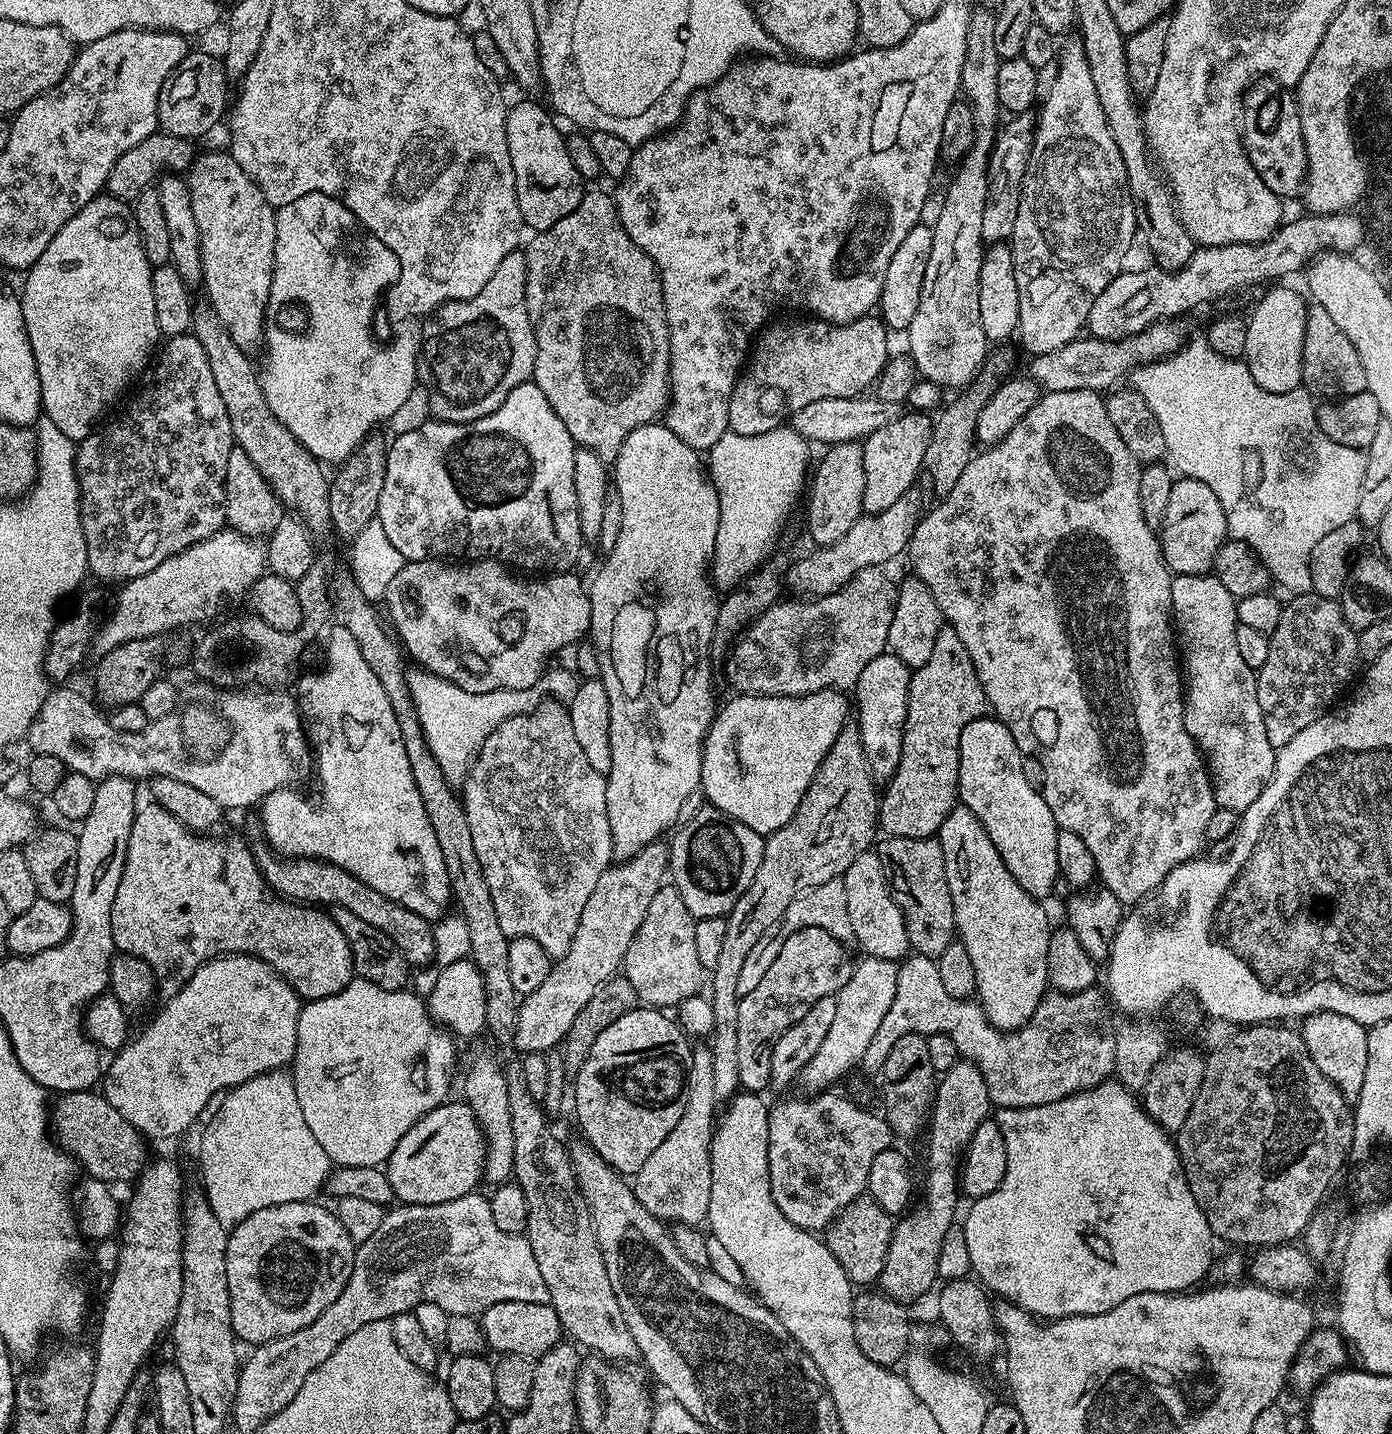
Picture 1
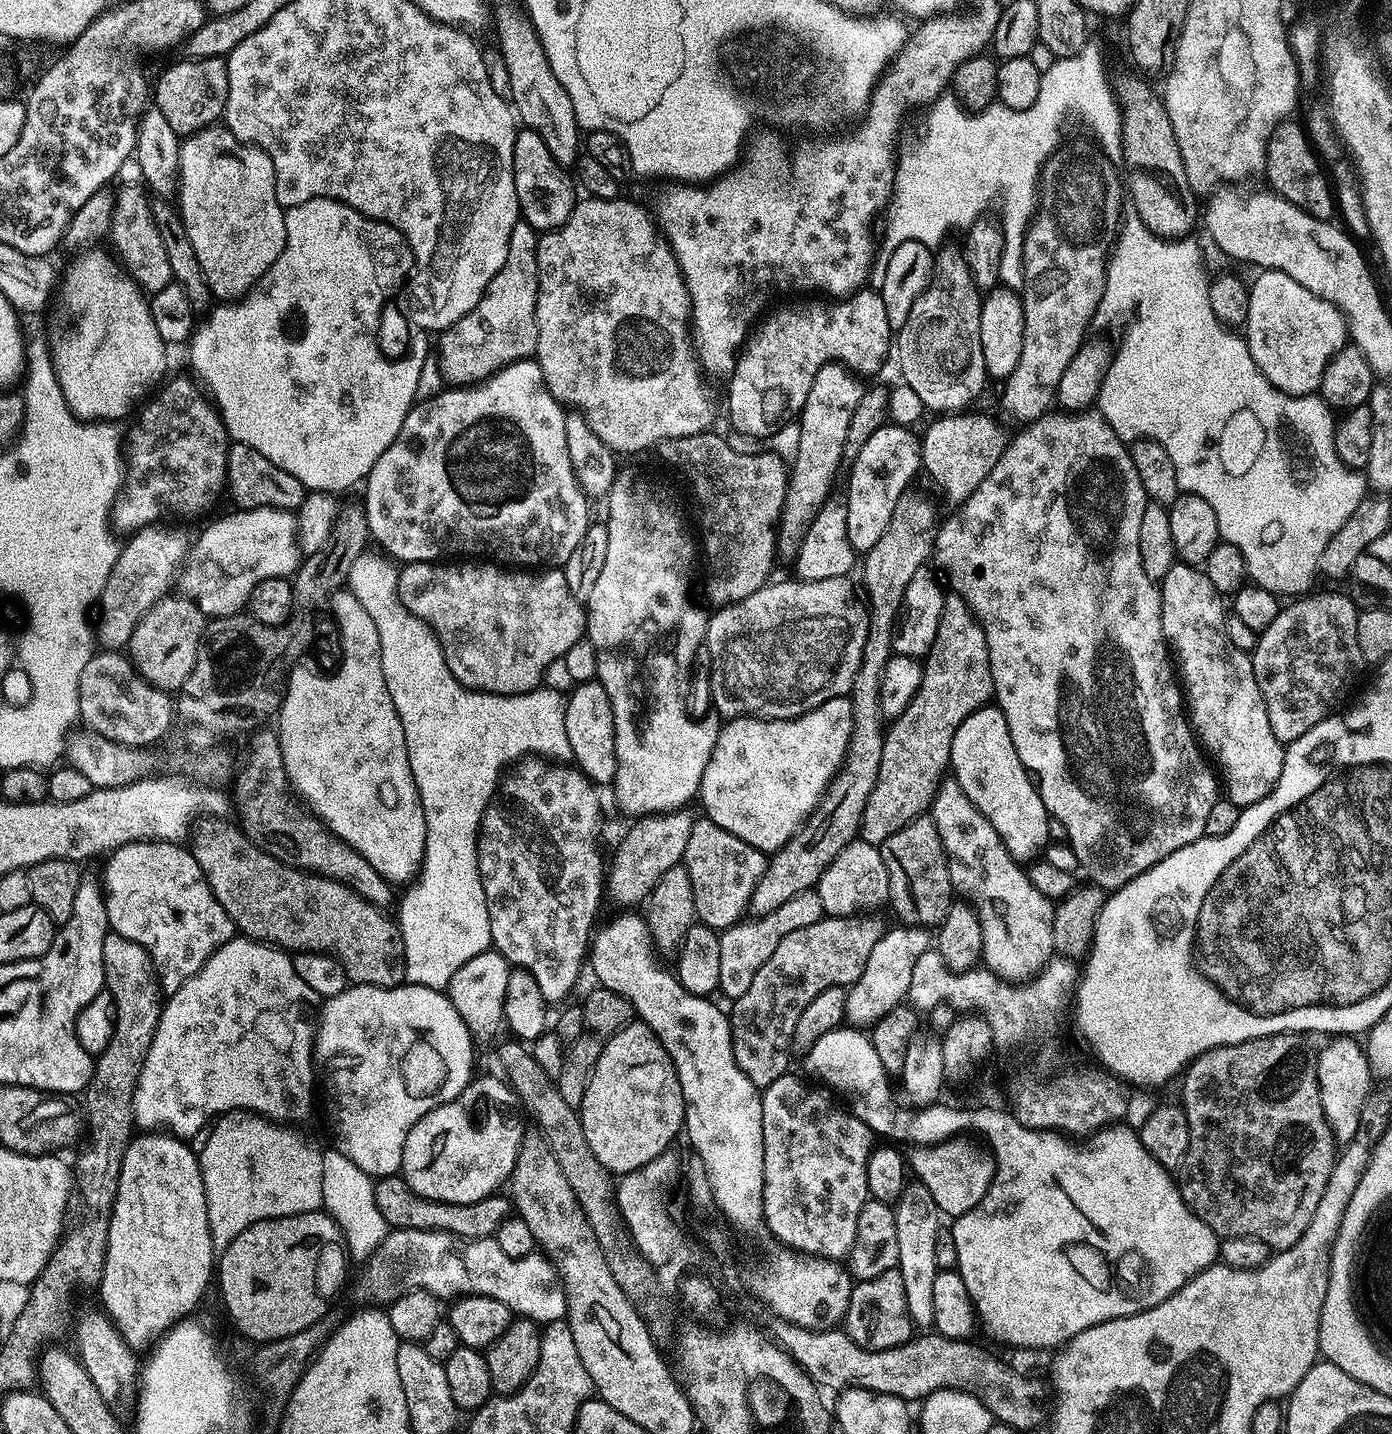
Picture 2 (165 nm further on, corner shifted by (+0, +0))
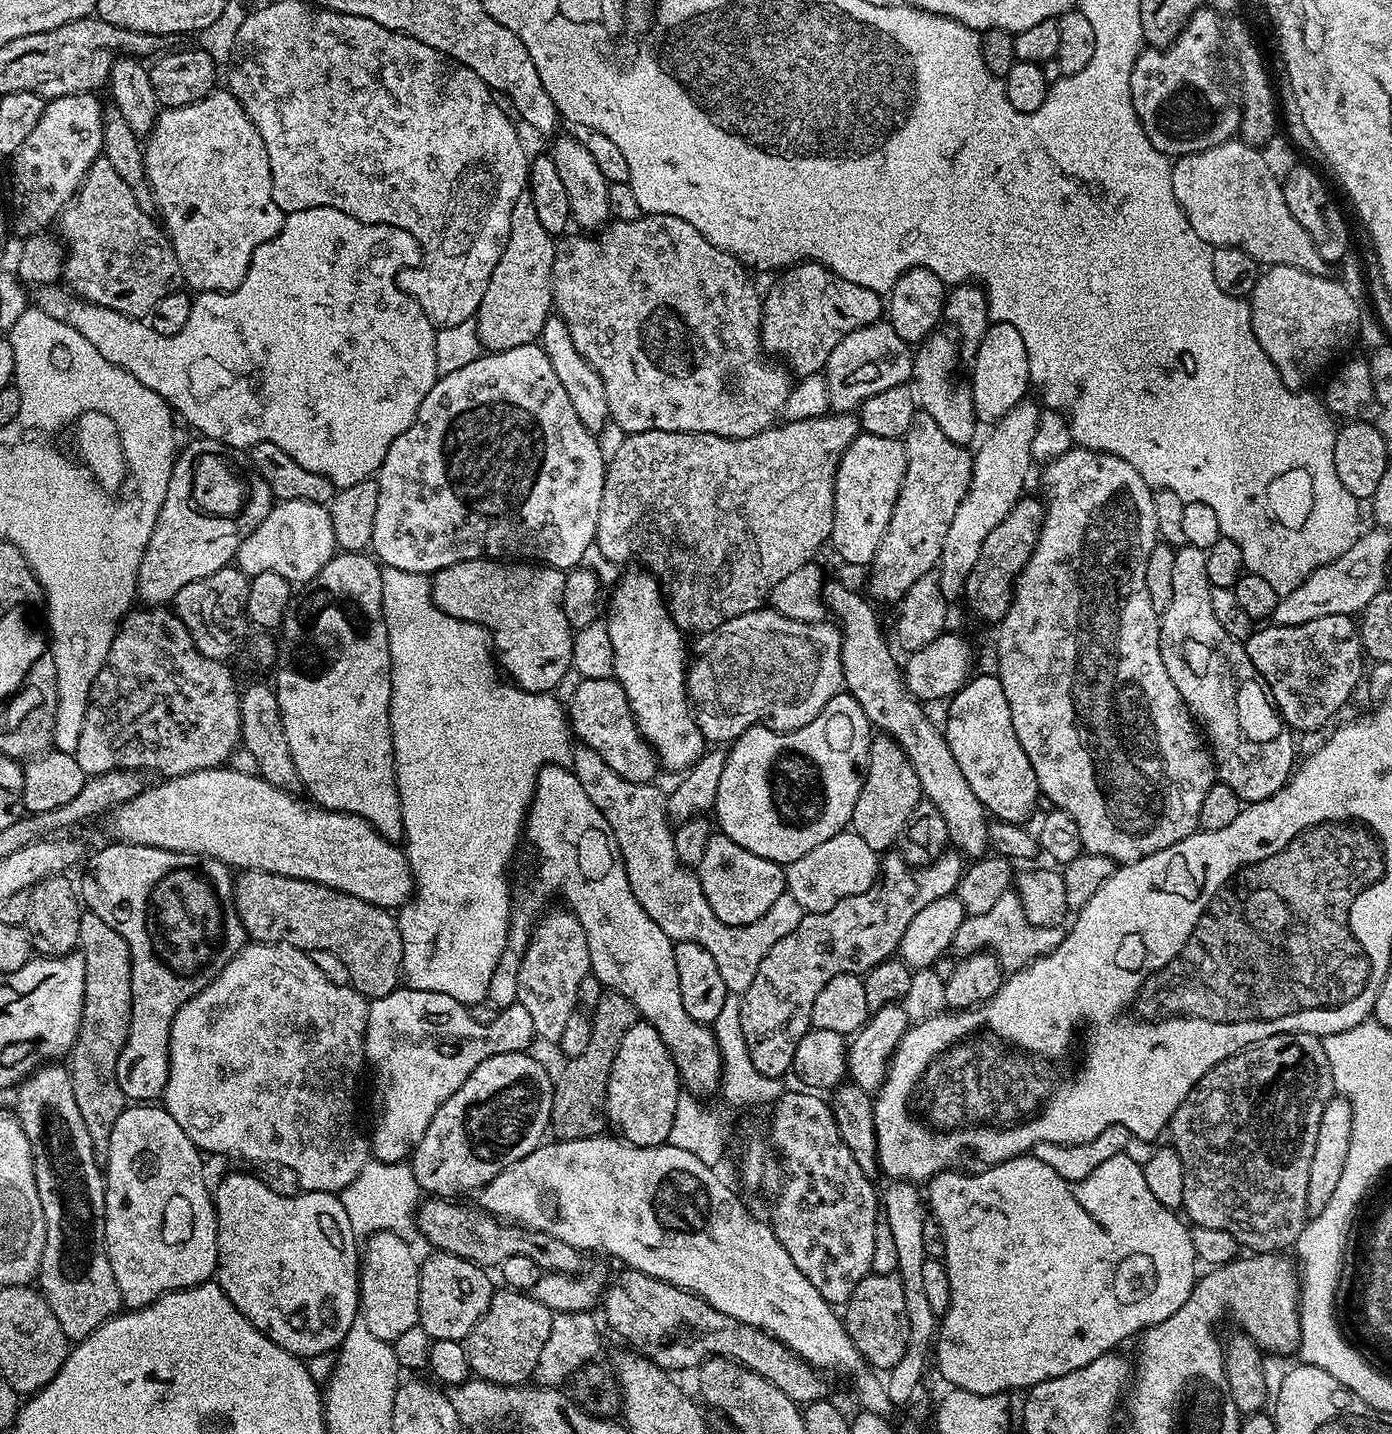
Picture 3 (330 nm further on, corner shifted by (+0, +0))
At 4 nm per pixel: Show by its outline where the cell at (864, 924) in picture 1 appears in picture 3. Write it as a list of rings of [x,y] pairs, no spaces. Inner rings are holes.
[[[845,830],[834,834],[834,838],[826,838],[826,842],[822,842],[822,846],[814,846],[814,850],[810,850],[810,854],[802,854],[802,858],[787,865],[786,890],[798,901],[798,906],[804,908],[805,913],[825,912],[838,906],[838,902],[842,902],[842,898],[850,898],[854,894],[862,894],[866,890],[870,890],[879,877],[880,865],[878,854],[874,850],[870,850],[870,846],[866,846],[866,842],[862,842],[862,838],[858,838],[856,832]]]

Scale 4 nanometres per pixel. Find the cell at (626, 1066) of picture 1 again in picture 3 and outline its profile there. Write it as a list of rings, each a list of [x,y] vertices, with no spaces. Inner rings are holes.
[[[643,1022],[630,1026],[626,1038],[622,1038],[622,1046],[618,1046],[614,1066],[610,1066],[607,1123],[611,1127],[613,1124],[627,1143],[638,1148],[655,1148],[668,1139],[681,1095],[680,1071],[670,1050],[666,1050],[666,1042],[662,1042],[662,1034]]]

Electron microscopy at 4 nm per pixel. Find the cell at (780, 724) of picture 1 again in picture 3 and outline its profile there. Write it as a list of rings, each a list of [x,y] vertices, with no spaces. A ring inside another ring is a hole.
[[[841,694],[830,698],[820,713],[806,726],[792,732],[775,732],[772,728],[748,728],[727,749],[728,758],[718,782],[714,820],[719,831],[750,854],[787,866],[826,838],[845,831],[851,825],[854,806],[868,770],[868,748],[874,739],[873,725],[868,723],[862,706],[853,696]]]

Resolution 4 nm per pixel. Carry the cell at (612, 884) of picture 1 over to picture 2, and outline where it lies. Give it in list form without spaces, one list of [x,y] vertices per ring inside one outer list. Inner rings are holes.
[[[675,810],[673,812],[661,812],[650,816],[639,817],[635,821],[633,828],[620,840],[620,849],[616,852],[612,864],[610,860],[610,871],[606,876],[606,888],[613,892],[618,899],[622,900],[626,906],[636,906],[639,900],[647,901],[652,895],[654,886],[670,866],[681,863],[684,859],[686,842],[690,842],[690,830],[694,823],[694,816],[688,810]]]

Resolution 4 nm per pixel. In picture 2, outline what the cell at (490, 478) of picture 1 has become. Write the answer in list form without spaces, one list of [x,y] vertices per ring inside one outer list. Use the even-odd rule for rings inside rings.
[[[535,359],[519,360],[517,364],[507,364],[499,372],[487,380],[471,386],[452,386],[442,390],[428,400],[420,400],[413,404],[406,414],[406,422],[402,422],[402,430],[398,438],[374,462],[368,479],[363,485],[364,516],[368,519],[368,531],[371,539],[381,544],[379,547],[393,561],[411,562],[413,560],[439,561],[441,558],[456,558],[461,552],[464,558],[491,558],[504,566],[523,566],[528,570],[552,570],[567,564],[568,559],[576,552],[582,542],[590,523],[588,517],[589,497],[586,495],[576,477],[576,471],[570,460],[570,450],[566,446],[566,412],[559,400],[552,397],[542,376],[540,365]]]

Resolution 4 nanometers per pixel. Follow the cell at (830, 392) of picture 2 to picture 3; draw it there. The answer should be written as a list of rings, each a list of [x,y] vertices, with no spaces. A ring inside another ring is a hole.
[[[879,320],[852,331],[830,352],[824,363],[824,385],[828,387],[828,406],[833,413],[848,414],[859,409],[866,398],[885,388],[907,385],[912,377],[913,351],[911,345],[895,333],[892,324]]]

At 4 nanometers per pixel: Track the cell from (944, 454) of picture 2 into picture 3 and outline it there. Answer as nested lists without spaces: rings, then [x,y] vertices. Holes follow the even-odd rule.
[[[921,410],[917,411],[908,435],[903,437],[903,441],[906,450],[906,474],[900,487],[900,497],[897,498],[894,510],[890,514],[886,534],[882,534],[882,542],[867,569],[867,572],[869,571],[867,595],[873,601],[881,600],[884,604],[892,605],[904,597],[906,590],[910,590],[910,586],[914,586],[918,578],[922,578],[937,567],[940,551],[943,549],[943,538],[950,530],[954,514],[967,494],[973,464],[973,453],[967,447],[960,447],[951,441],[939,428],[938,422]]]

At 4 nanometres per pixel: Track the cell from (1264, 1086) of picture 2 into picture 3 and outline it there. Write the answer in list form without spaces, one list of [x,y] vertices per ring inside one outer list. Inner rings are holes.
[[[1279,1032],[1214,1065],[1172,1115],[1170,1144],[1182,1158],[1184,1171],[1183,1215],[1197,1228],[1226,1230],[1256,1254],[1280,1254],[1291,1249],[1310,1219],[1306,1206],[1310,1158],[1314,1158],[1324,1104],[1333,1095],[1324,1041],[1308,1032]]]

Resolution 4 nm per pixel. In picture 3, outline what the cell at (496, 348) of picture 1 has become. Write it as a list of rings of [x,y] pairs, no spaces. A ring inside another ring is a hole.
[[[525,190],[518,202],[514,202],[514,211],[510,213],[510,234],[502,258],[498,258],[494,274],[490,274],[486,294],[482,294],[480,308],[474,317],[476,335],[489,353],[514,350],[539,341],[542,326],[548,321],[553,307],[552,267],[556,245],[553,233],[548,232],[538,219],[534,198]]]

